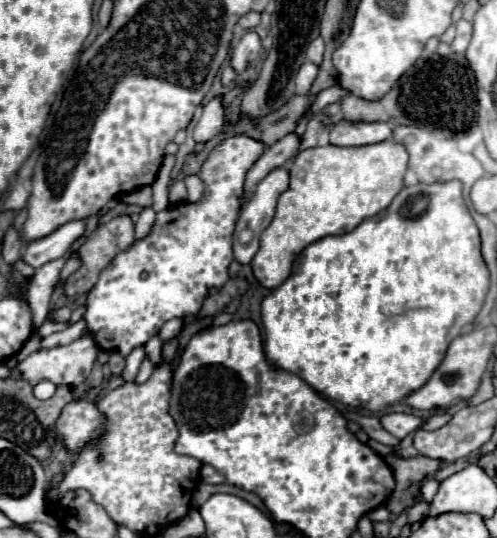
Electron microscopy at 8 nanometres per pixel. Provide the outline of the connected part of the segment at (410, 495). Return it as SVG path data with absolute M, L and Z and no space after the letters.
M388 455L386 463L392 467L396 477L396 489L388 497L386 509L394 515L400 515L402 511L410 509L420 499L420 485L426 475L434 475L444 463L438 463L438 459L430 457L396 457Z

